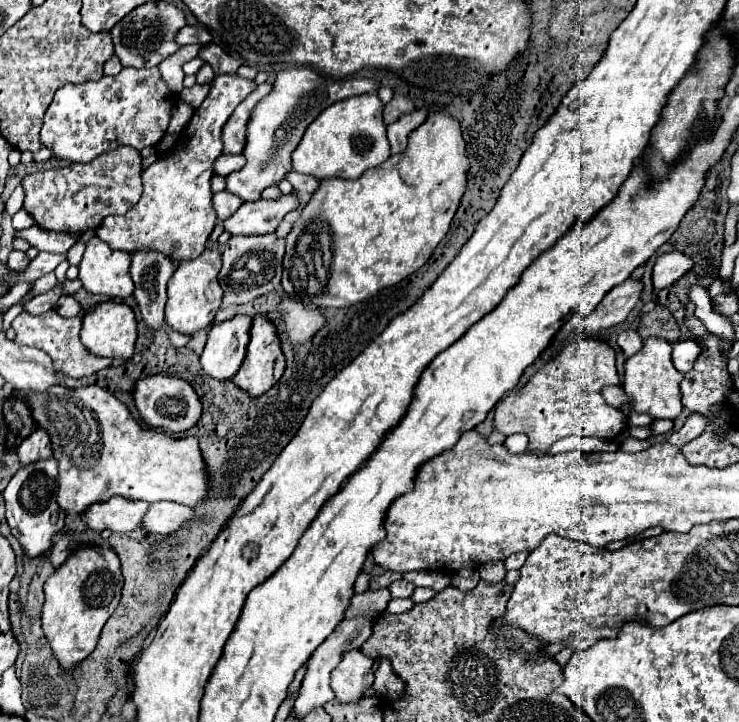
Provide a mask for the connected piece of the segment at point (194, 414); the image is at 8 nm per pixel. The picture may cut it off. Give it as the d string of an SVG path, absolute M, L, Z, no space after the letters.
M155 374L155 376L137 380L133 390L133 402L145 424L173 434L181 434L189 430L199 422L199 416L201 416L201 402L193 386L181 378L167 376L167 374Z

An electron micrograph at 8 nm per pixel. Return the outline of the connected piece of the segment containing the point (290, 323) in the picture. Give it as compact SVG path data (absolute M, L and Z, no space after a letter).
M285 298L281 302L281 310L283 310L285 326L289 332L289 340L293 344L301 344L301 342L309 340L325 324L325 318L319 310L305 308L303 304L293 302L289 298Z

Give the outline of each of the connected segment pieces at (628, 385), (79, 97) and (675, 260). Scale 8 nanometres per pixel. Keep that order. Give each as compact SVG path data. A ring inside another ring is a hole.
M645 338L643 348L625 362L625 378L623 388L627 396L633 398L635 412L647 412L653 418L671 418L675 420L681 414L681 380L683 374L675 370L671 362L671 344L665 338ZM627 378L627 380L625 380Z
M123 68L117 76L103 76L97 82L65 84L45 112L41 142L61 160L91 162L103 152L119 146L143 150L165 136L177 96L161 78L159 68Z
M683 252L661 254L653 266L655 290L663 290L663 288L675 284L691 268L693 268L693 260L691 260L691 256L685 256Z

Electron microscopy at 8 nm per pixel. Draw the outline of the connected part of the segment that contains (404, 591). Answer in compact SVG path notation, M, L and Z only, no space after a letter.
M395 580L395 582L389 586L389 590L391 590L391 596L393 596L393 598L411 598L411 594L413 594L413 590L415 590L415 584L405 582L405 580Z

